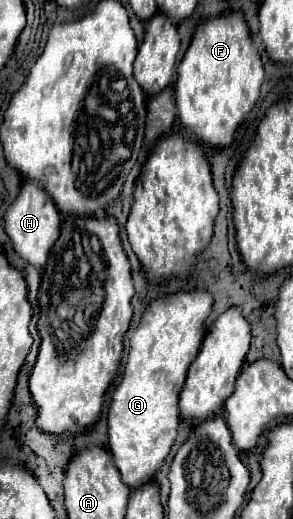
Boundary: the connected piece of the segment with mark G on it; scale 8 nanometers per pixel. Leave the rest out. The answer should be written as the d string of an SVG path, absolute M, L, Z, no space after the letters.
M208 291L172 293L154 299L144 309L140 325L130 337L124 373L112 393L108 409L110 453L128 487L140 487L150 481L170 453L180 425L178 395L188 365L194 361L202 345L204 321L210 315L210 309L212 295Z

